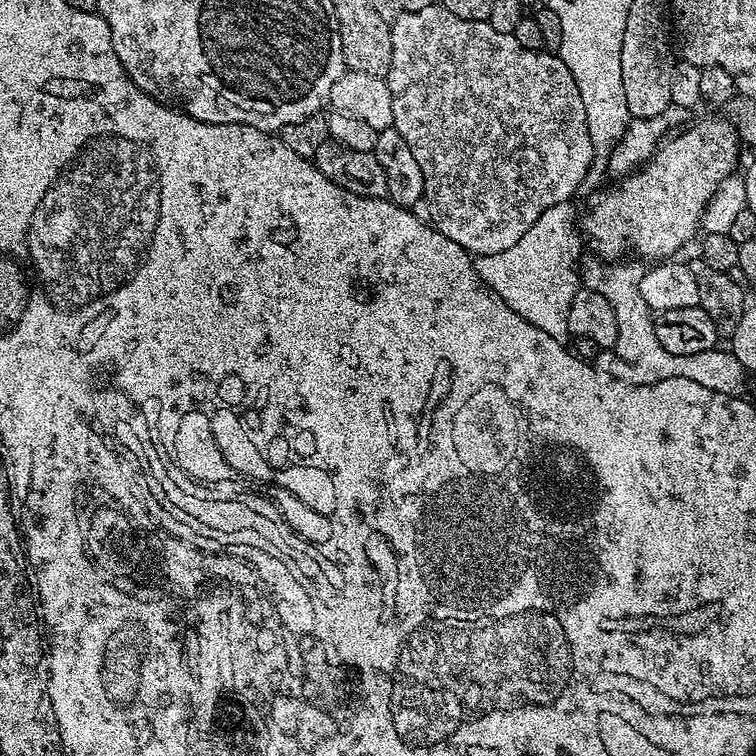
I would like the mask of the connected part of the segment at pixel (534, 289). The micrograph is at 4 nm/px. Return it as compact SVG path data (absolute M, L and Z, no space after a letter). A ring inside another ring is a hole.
M571 203L550 206L510 250L478 256L474 260L482 282L498 294L514 314L561 342L569 339L570 302L574 302L574 294L582 287L582 268L579 263L576 265L582 236L578 231L577 213L576 216L572 213L572 207Z

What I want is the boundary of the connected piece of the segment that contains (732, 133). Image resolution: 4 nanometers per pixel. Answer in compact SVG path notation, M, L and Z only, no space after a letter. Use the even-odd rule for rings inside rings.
M723 115L708 116L667 138L661 139L652 152L652 157L639 168L629 171L617 188L605 187L587 201L588 209L582 212L582 232L592 243L600 258L624 258L627 252L636 251L648 262L664 262L672 256L692 235L701 231L701 220L712 196L728 176L737 171L742 141L734 126Z

